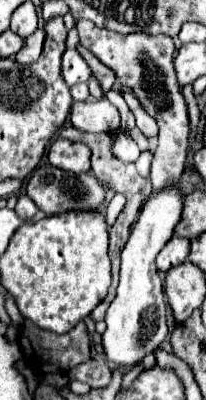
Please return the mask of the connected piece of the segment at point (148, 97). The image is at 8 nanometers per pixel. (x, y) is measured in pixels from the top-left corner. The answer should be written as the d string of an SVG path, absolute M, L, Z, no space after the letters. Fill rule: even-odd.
M80 19L76 22L76 29L80 34L80 44L86 46L102 64L106 64L110 70L114 70L116 80L124 86L128 86L140 106L156 120L160 132L158 132L158 148L154 152L152 168L150 168L150 180L154 190L162 190L172 182L178 182L182 176L182 170L186 166L188 156L188 140L190 140L190 128L188 128L188 110L184 96L180 92L180 84L176 80L174 72L174 42L168 36L152 36L152 34L118 34L110 32L106 28L98 28L92 21Z

